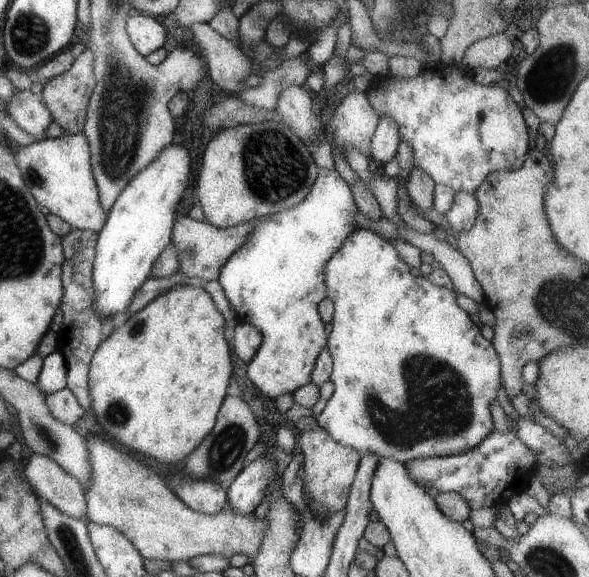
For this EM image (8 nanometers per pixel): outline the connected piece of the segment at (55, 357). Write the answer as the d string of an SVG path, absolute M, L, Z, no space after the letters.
M58 348L43 358L42 369L35 384L45 396L67 386L67 362Z

